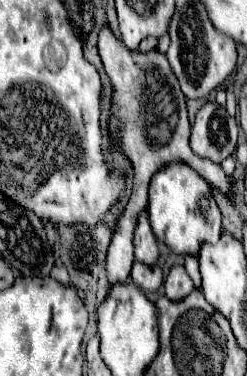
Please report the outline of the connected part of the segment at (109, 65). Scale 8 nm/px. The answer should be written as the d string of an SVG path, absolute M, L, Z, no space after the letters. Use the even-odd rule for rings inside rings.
M103 27L99 31L97 49L105 73L109 75L113 97L111 97L111 119L109 119L109 141L111 147L121 151L131 167L133 167L133 187L131 197L119 215L113 231L113 239L107 253L107 273L109 283L119 283L129 279L129 271L133 265L133 227L139 213L147 207L147 187L151 177L165 165L175 161L185 161L191 165L211 187L221 189L223 193L229 191L231 181L221 171L217 163L211 163L199 155L195 155L189 147L189 119L187 119L187 97L183 95L167 57L153 49L153 51L129 51L125 43L113 35L111 27Z

